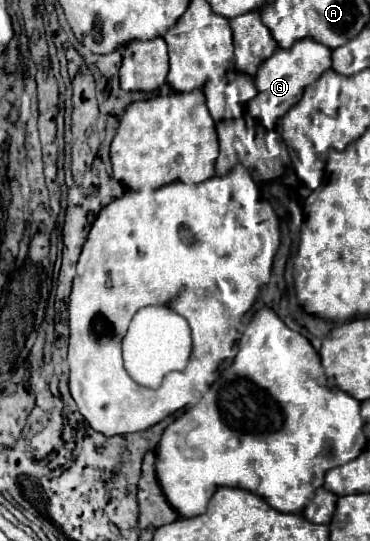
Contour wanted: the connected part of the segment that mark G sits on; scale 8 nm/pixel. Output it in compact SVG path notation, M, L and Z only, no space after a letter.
M303 38L293 44L289 50L277 50L269 62L263 62L255 75L255 86L259 90L257 98L247 103L248 113L267 130L273 128L275 122L285 116L285 112L295 106L305 86L313 84L325 70L331 68L331 50L327 46L321 46L319 42L313 42L311 38Z

